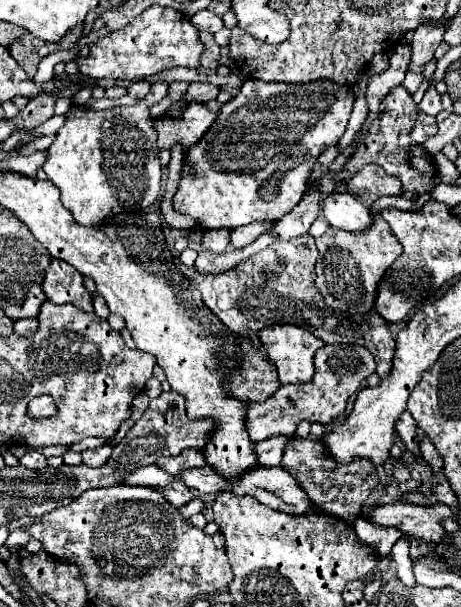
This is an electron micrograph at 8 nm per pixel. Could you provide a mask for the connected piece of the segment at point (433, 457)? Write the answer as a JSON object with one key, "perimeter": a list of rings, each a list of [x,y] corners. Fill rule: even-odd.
{"perimeter":[[[422,438],[420,440],[420,448],[422,448],[422,458],[430,464],[430,468],[432,470],[440,470],[442,468],[442,458],[440,458],[440,454],[438,454],[438,450],[432,446],[432,442],[430,442],[430,438]]]}

